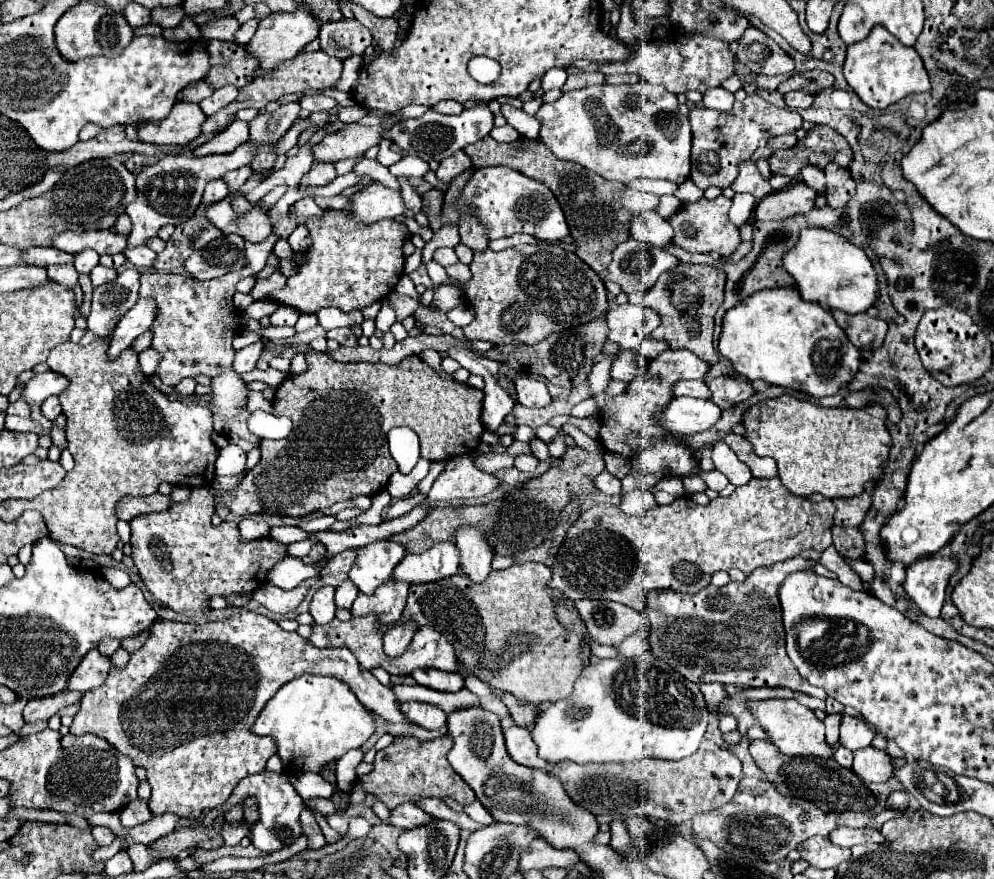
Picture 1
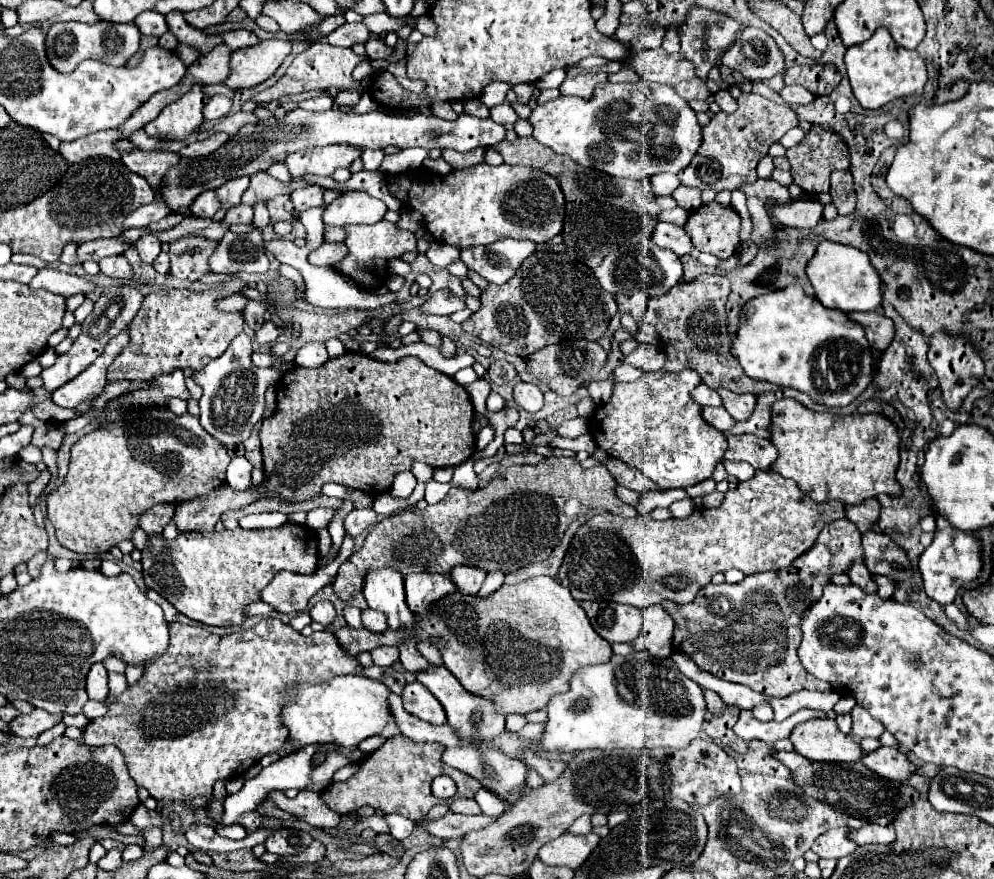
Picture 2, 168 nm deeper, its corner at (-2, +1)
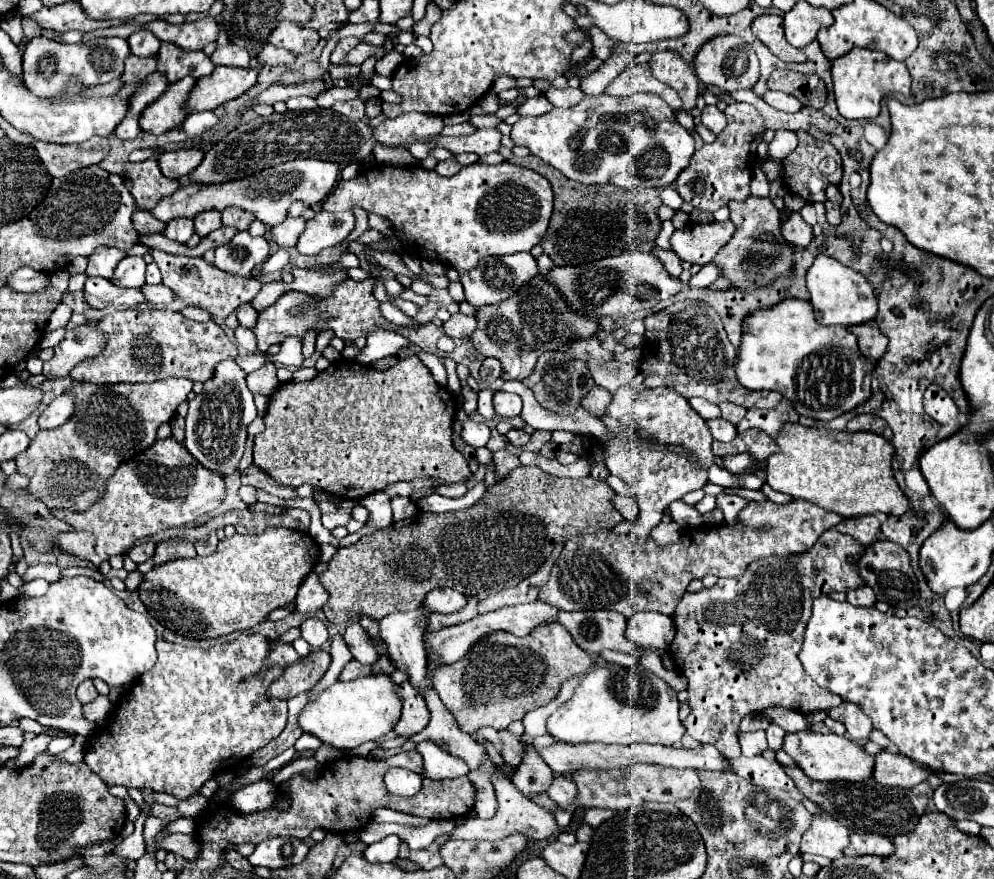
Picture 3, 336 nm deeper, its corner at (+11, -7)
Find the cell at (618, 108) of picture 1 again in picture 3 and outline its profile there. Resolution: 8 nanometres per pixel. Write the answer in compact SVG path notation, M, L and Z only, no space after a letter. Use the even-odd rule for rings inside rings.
M634 94L628 98L594 96L584 98L572 108L554 108L552 112L532 118L522 116L514 126L510 138L518 146L526 146L534 156L546 164L558 168L566 178L580 184L614 184L622 188L664 188L670 186L676 176L690 164L694 154L694 138L676 120L676 114L656 94Z

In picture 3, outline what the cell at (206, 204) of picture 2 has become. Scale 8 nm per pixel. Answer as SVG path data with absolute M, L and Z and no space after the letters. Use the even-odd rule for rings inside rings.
M190 218L170 220L164 228L164 236L174 242L180 242L180 244L186 244L192 234L194 234L194 222Z

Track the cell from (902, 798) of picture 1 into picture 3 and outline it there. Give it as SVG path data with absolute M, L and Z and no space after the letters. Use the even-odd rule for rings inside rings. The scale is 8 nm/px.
M790 766L786 768L786 774L794 780L796 788L810 798L814 804L818 804L822 810L830 812L836 820L840 820L850 832L872 832L882 836L900 836L904 832L910 832L910 828L916 828L916 820L926 810L926 798L916 796L910 790L902 788L888 788L878 782L814 782L810 780L800 768Z

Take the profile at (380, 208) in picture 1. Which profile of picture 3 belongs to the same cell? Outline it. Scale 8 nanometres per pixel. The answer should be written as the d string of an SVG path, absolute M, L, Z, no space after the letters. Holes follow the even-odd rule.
M320 210L312 220L306 220L306 228L298 238L296 250L300 254L318 254L324 248L332 248L344 242L352 228L354 228L352 212Z

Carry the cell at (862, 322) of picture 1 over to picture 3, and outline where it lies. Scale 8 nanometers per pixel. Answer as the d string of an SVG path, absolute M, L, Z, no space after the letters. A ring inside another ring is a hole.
M866 322L866 324L858 324L858 326L850 326L848 330L858 338L858 348L868 360L876 362L876 360L880 360L880 356L884 356L888 338L876 328L876 324Z

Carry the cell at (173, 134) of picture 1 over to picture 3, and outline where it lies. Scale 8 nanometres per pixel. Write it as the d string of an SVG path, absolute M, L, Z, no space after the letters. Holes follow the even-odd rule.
M184 76L182 80L170 84L162 96L158 96L152 104L142 110L140 128L150 134L162 134L182 124L186 118L184 102L194 82L196 80L192 76Z

